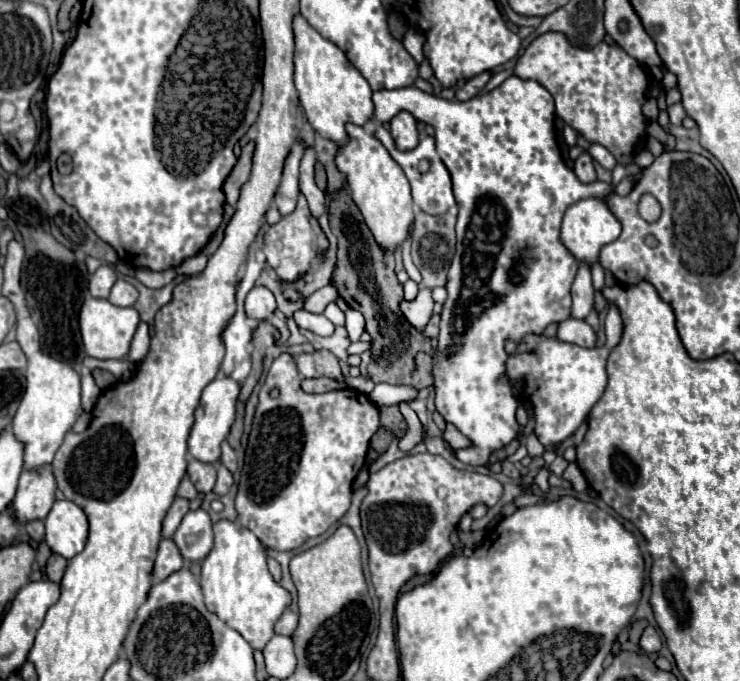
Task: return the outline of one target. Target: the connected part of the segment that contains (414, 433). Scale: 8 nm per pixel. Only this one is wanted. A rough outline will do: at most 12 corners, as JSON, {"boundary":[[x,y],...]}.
{"boundary":[[400,403],[400,413],[408,423],[400,439],[400,451],[410,451],[422,441],[422,425],[408,403]]}

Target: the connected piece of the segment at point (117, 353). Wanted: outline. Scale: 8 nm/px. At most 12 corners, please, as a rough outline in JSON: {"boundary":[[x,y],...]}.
{"boundary":[[88,297],[78,323],[96,359],[128,355],[140,319],[134,307]]}

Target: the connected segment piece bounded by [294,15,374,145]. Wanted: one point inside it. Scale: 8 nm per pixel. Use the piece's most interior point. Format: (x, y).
(333, 92)

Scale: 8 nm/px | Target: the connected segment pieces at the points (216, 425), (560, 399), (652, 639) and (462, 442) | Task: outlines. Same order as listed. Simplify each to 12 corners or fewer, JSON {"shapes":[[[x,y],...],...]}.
{"shapes":[[[226,375],[204,387],[188,451],[204,463],[236,419],[240,383]],[[608,307],[604,347],[524,335],[506,359],[546,451],[568,439],[606,387],[622,337]],[[652,625],[644,629],[640,647],[656,653],[662,647],[658,631]],[[446,425],[444,439],[452,449],[466,449],[472,441],[454,425]]]}

